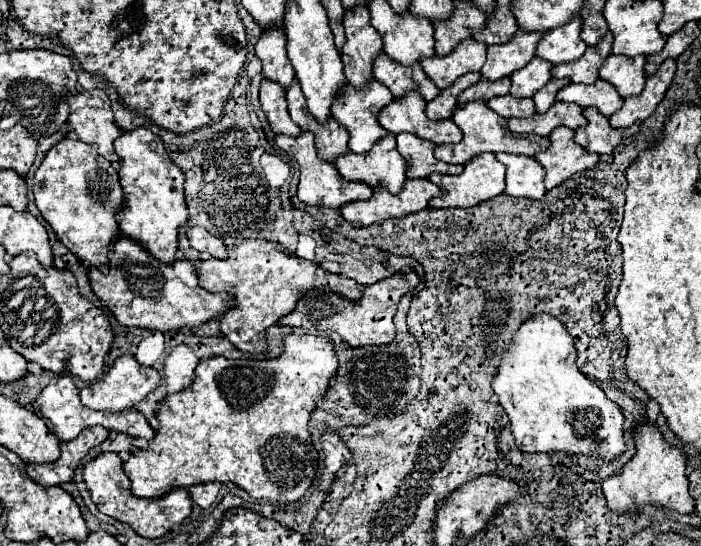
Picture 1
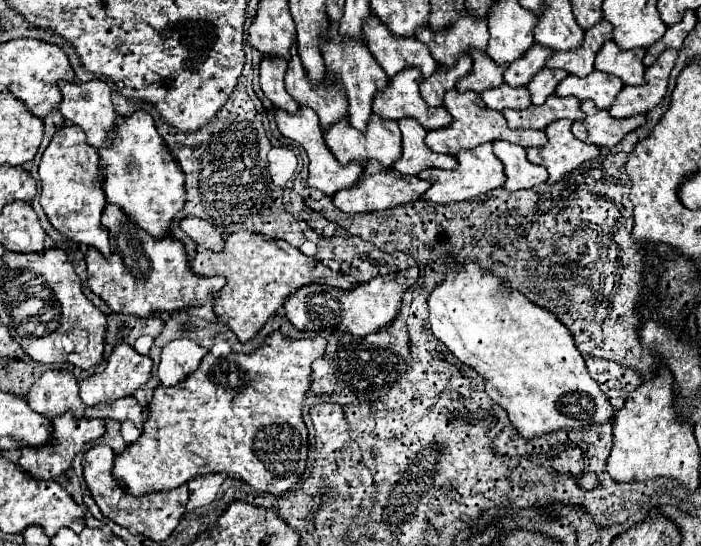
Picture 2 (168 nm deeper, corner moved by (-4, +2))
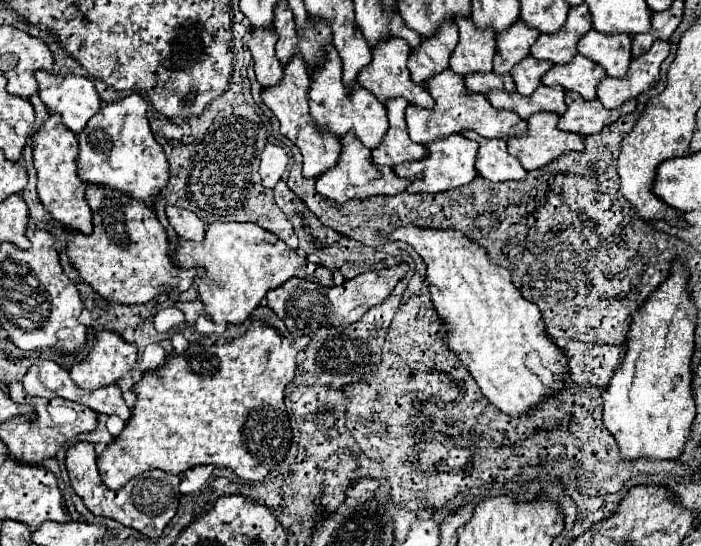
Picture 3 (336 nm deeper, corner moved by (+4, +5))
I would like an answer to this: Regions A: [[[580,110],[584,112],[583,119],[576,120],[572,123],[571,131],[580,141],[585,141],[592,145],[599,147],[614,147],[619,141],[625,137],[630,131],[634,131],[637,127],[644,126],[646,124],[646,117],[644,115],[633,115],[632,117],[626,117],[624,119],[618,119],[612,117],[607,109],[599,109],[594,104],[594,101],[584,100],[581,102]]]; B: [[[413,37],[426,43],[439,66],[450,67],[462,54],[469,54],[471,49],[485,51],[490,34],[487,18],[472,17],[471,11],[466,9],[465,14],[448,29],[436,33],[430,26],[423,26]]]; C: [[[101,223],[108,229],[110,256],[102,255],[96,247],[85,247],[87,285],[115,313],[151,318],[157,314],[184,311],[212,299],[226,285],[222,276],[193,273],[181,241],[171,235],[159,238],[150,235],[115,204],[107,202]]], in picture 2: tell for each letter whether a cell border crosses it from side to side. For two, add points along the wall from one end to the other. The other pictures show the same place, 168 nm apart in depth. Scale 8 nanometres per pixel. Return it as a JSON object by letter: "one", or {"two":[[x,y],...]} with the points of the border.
{"A":"one","B":"one","C":"one"}

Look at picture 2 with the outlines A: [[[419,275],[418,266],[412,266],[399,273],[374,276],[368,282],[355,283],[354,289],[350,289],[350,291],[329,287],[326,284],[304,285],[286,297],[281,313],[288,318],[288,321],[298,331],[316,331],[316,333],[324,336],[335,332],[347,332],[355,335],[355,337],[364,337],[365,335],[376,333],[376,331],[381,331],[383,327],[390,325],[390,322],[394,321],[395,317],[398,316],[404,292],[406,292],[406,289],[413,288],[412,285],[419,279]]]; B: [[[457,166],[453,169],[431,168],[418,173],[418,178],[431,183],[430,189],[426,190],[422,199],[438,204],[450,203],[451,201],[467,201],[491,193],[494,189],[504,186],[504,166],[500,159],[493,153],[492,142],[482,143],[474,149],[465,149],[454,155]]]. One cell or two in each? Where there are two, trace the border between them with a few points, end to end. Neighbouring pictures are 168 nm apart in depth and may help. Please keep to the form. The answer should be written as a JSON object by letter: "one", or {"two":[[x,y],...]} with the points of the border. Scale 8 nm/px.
{"A":"one","B":"one"}

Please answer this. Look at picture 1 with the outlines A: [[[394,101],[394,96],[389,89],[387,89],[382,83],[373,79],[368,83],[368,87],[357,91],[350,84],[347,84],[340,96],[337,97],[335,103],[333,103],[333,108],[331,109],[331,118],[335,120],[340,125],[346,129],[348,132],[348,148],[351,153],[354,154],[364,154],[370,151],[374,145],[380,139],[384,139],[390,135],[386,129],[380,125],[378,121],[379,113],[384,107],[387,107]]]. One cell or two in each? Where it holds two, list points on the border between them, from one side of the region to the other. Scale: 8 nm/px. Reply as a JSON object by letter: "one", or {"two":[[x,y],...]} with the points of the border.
{"A":"one"}

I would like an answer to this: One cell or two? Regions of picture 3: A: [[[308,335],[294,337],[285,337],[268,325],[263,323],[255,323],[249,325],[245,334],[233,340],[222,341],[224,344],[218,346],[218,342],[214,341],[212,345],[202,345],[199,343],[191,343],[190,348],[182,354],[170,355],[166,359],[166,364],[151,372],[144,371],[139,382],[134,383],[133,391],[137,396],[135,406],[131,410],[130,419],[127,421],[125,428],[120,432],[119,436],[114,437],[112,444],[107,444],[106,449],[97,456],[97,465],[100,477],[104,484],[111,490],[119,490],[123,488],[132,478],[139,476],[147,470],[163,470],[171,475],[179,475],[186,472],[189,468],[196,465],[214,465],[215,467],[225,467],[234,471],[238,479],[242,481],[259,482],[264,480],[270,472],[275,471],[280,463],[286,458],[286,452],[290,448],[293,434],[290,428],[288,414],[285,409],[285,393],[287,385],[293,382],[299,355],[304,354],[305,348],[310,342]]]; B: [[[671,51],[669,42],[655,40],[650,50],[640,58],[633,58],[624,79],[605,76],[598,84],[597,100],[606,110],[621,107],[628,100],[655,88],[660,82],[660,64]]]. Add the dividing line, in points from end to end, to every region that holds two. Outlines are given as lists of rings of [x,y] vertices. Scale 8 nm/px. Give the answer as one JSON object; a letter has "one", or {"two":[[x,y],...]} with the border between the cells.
{"A":"one","B":"one"}

